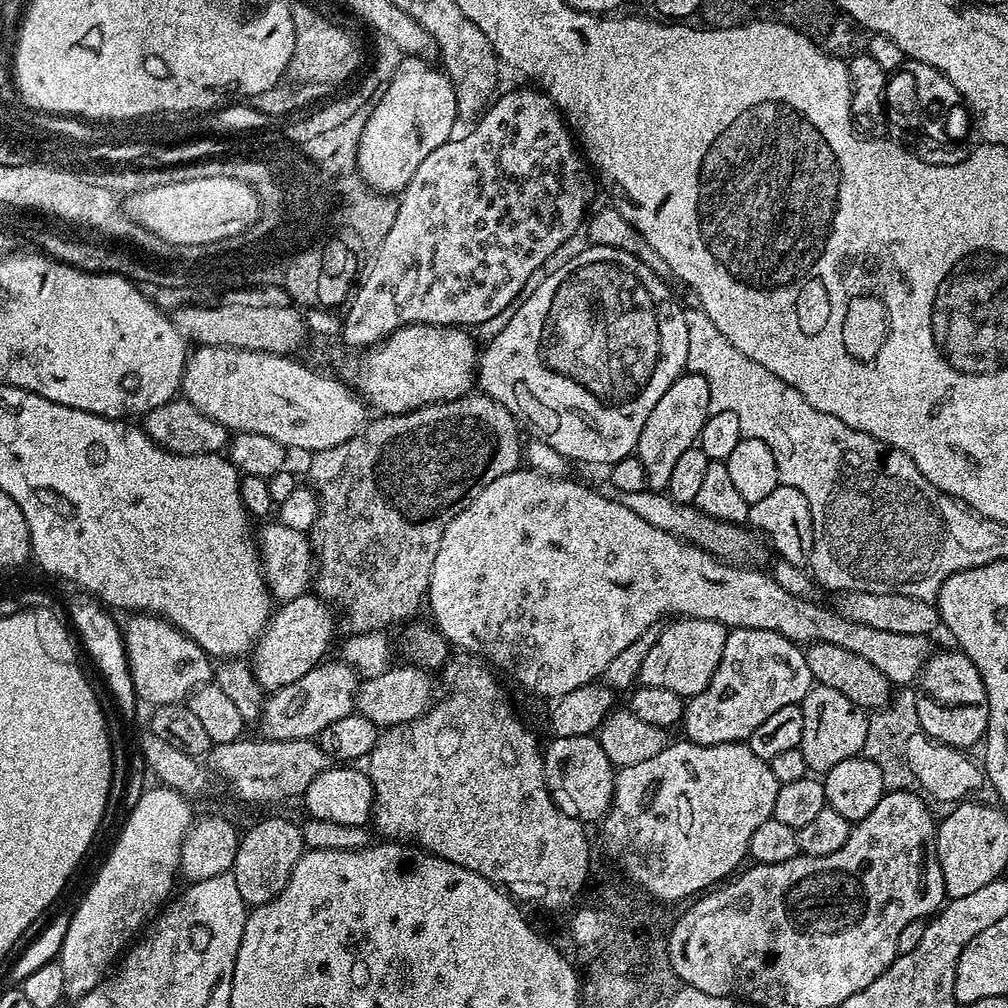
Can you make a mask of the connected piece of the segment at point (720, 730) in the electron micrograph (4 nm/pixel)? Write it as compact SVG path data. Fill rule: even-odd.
M733 628L726 638L726 646L722 646L722 662L718 662L718 670L710 678L706 690L702 694L691 697L684 706L682 721L683 735L694 744L739 744L747 742L750 734L770 718L782 706L799 704L813 686L808 657L805 649L792 640L782 638L782 634L757 628Z

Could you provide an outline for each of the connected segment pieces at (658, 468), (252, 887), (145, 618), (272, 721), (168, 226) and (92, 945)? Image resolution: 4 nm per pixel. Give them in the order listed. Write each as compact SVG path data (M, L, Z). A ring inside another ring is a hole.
M685 371L658 398L654 410L650 410L650 418L646 418L646 426L642 426L642 434L638 434L635 456L646 469L648 488L652 490L667 489L670 473L678 463L678 457L685 450L690 450L699 441L700 431L708 421L710 409L714 401L710 394L710 386L704 376L696 372Z
M272 816L269 820L260 820L248 833L240 836L240 845L232 863L232 877L238 882L238 891L242 893L244 903L249 906L270 902L286 886L298 858L305 852L304 839L297 821L283 820L280 816Z
M132 614L122 624L125 654L128 655L130 678L137 697L148 706L178 704L214 676L214 664L208 653L170 621L155 614Z
M322 662L310 674L302 674L298 682L282 686L263 701L258 724L264 727L263 735L269 740L311 740L319 737L326 726L338 718L353 715L356 693L359 691L358 673L348 664Z
M190 178L190 182L174 182L174 186L154 186L135 193L129 207L136 219L144 221L168 240L175 241L212 240L226 236L248 224L260 208L255 191L246 182L238 182L234 178Z
M155 787L145 790L137 804L127 813L128 821L125 822L116 845L109 850L104 865L97 870L92 885L85 890L76 913L69 915L69 928L58 955L62 975L66 978L64 995L69 1001L79 1000L109 975L110 969L121 959L125 949L137 939L141 929L173 895L172 887L175 886L176 880L178 881L180 870L180 847L194 823L194 815L192 816L192 808L188 805L191 803L182 793L174 791L173 788Z

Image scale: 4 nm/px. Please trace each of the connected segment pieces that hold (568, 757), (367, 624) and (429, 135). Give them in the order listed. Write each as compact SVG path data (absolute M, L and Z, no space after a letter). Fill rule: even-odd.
M595 735L582 737L555 737L544 753L544 782L557 804L570 818L581 822L603 821L612 806L612 795L616 785L616 772L610 758L604 753Z
M483 394L461 396L455 402L428 404L403 416L380 414L375 418L377 420L369 419L363 430L354 438L330 450L315 453L308 464L308 476L312 479L310 484L319 499L319 512L310 531L312 555L318 561L314 568L314 592L325 604L344 615L344 624L349 628L347 631L352 634L388 630L391 624L412 618L407 616L414 615L420 604L422 608L425 603L430 586L430 574L434 570L434 558L438 558L438 546L442 546L442 534L446 526L451 520L458 518L458 514L462 514L462 510L466 510L466 506L470 506L470 502L474 502L474 498L478 498L478 494L482 494L482 490L486 490L486 486L490 486L494 478L502 478L502 474L515 472L522 464L522 442L520 444L520 432L516 429L517 417L508 412L504 404L495 403L489 396Z
M418 56L401 59L396 75L368 112L368 121L356 143L356 170L359 179L375 193L403 192L418 165L438 146L453 139L452 127L458 123L455 92L444 72L435 72L428 63Z

